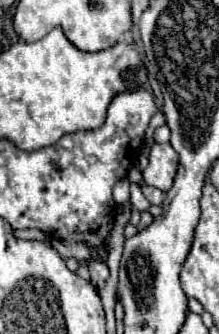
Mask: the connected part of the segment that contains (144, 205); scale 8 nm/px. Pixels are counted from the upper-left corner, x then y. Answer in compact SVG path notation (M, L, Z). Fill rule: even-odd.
M131 184L131 204L133 204L133 208L137 208L139 212L149 210L149 202L147 202L147 198L141 194L139 184Z

